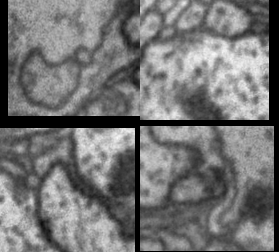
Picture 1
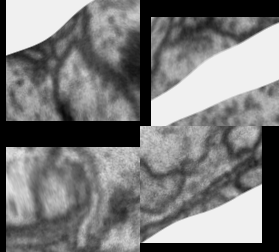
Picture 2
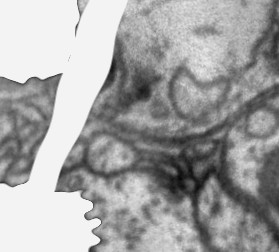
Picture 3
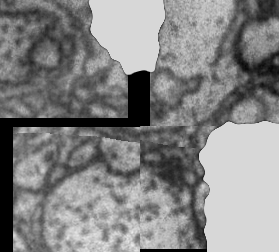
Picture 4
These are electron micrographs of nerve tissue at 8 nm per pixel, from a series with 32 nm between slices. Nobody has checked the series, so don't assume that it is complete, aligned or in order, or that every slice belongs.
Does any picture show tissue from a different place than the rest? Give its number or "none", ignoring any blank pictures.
none

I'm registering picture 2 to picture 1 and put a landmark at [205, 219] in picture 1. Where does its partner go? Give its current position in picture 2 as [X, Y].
[74, 235]

